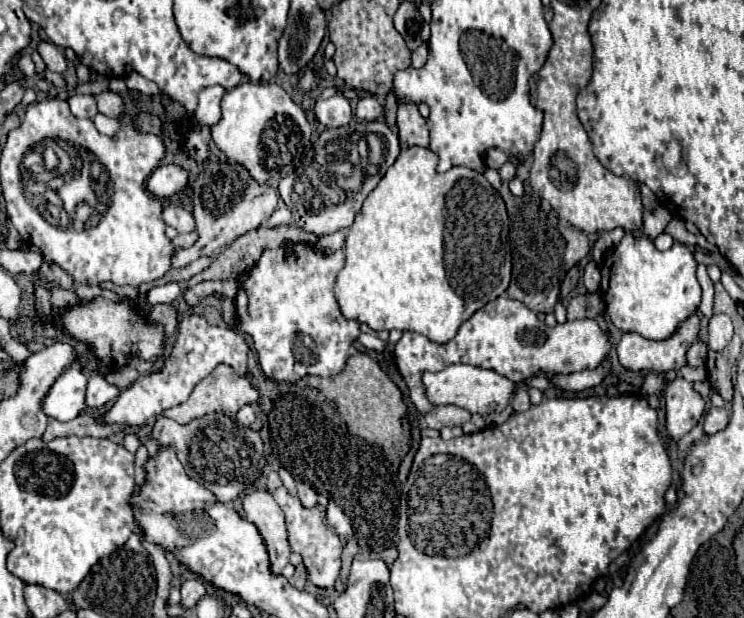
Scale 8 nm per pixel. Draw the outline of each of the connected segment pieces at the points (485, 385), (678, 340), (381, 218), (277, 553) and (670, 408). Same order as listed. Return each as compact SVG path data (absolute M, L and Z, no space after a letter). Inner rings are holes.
M452 364L434 374L426 372L422 380L426 386L426 396L432 404L436 404L436 406L454 404L454 406L466 408L472 414L476 412L482 416L486 416L490 412L502 412L512 402L512 396L516 392L516 384L512 380L508 380L506 376L502 376L494 370L470 366L470 364Z
M694 314L694 316L686 318L678 326L678 330L666 340L648 340L648 338L642 338L640 334L636 334L636 332L624 334L620 344L618 344L620 364L624 368L630 368L630 370L648 370L648 372L668 372L668 370L682 368L686 364L686 348L690 348L690 344L696 340L698 324L700 324L700 318L698 318L698 314Z
M412 146L412 148L404 148L400 152L398 160L386 170L382 180L374 188L374 192L370 192L370 196L364 200L358 216L354 218L354 224L346 230L346 246L344 246L346 264L344 264L342 272L338 274L334 292L336 292L336 300L340 304L340 310L346 318L356 318L358 322L368 324L372 330L392 330L392 328L412 330L412 332L418 332L418 334L426 336L430 342L446 344L448 340L452 340L456 336L460 324L466 322L478 308L482 308L484 304L488 304L490 300L496 300L498 296L502 296L506 292L506 288L510 284L512 262L510 262L510 240L508 240L508 214L506 214L502 196L476 170L470 170L466 166L454 166L452 170L448 170L444 174L438 174L436 164L438 164L438 158L430 148ZM454 196L456 196L458 204L448 202L448 198L454 198ZM446 228L452 228L452 232L456 228L456 238L454 236L446 238L444 236Z
M250 490L242 496L244 514L250 522L258 526L262 532L262 538L266 540L266 548L270 552L270 564L274 572L282 572L288 564L290 546L286 536L286 524L284 524L284 512L268 494L266 490Z
M676 376L670 382L668 390L664 392L664 398L666 398L666 432L672 440L680 440L704 416L706 402L692 388L692 382L684 380L682 376Z

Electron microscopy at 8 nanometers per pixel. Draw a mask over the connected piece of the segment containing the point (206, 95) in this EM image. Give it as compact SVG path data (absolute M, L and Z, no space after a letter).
M208 86L200 92L200 102L198 102L198 108L194 112L194 118L200 122L200 124L208 124L208 126L214 126L218 124L220 120L220 100L224 96L224 88L222 86Z

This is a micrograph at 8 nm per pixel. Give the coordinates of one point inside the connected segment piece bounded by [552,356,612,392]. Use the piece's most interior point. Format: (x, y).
(587, 378)

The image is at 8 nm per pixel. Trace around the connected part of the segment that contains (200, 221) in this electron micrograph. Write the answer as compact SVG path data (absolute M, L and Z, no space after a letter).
M218 158L206 162L206 170L192 182L192 214L196 214L198 240L192 248L174 252L172 266L180 268L200 256L216 256L226 244L232 244L242 234L256 230L268 216L272 216L278 198L280 196L274 188L250 180L248 172L242 170L242 166L222 162Z

